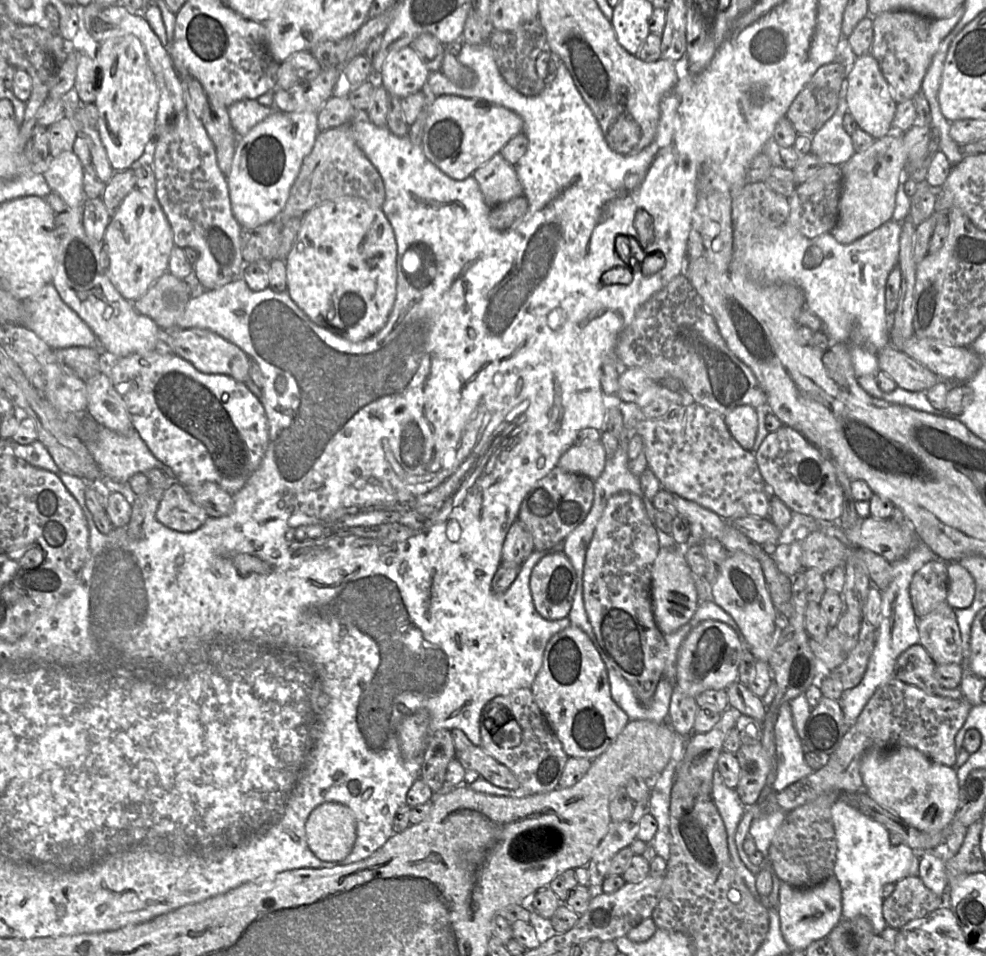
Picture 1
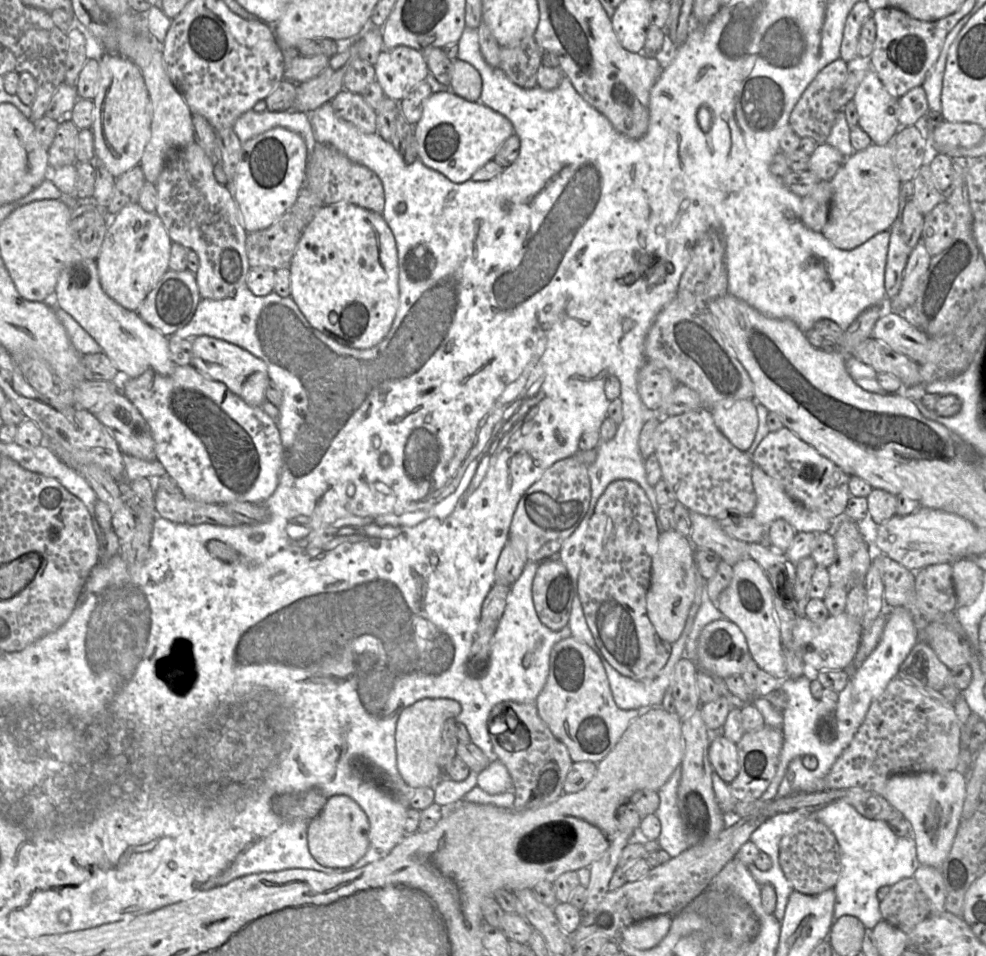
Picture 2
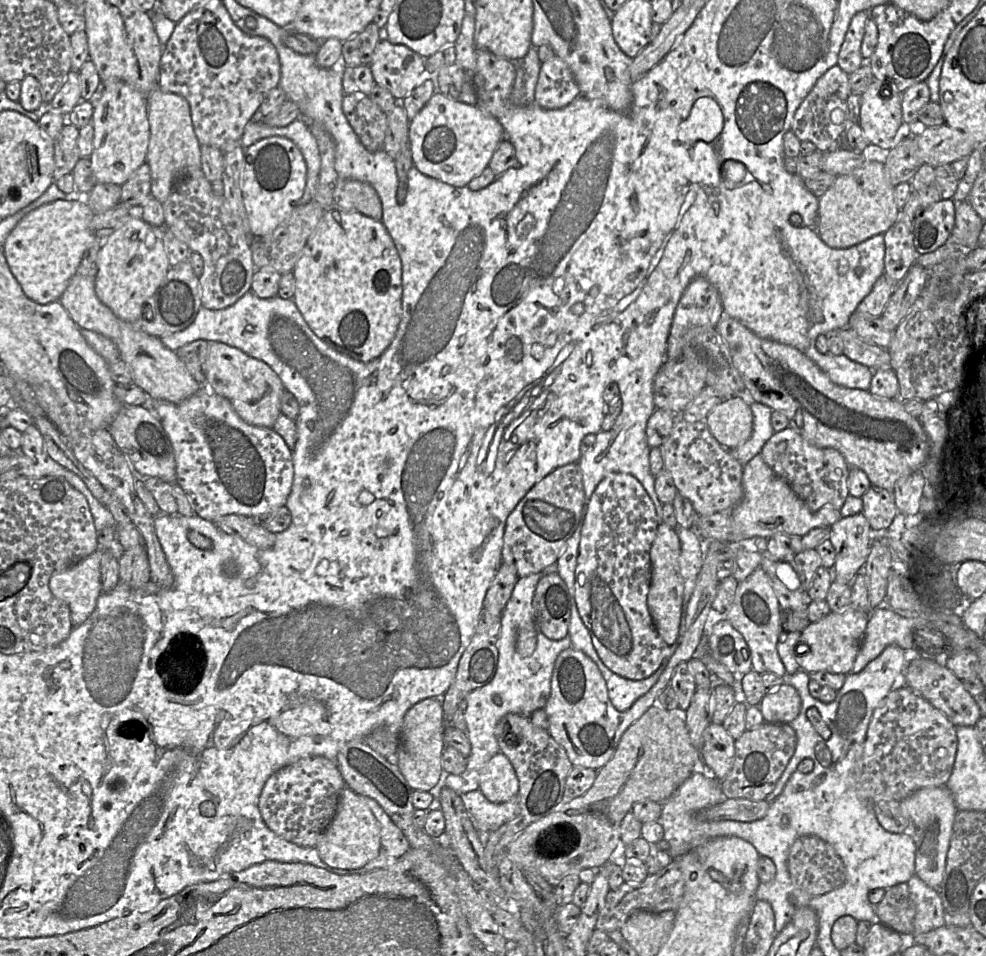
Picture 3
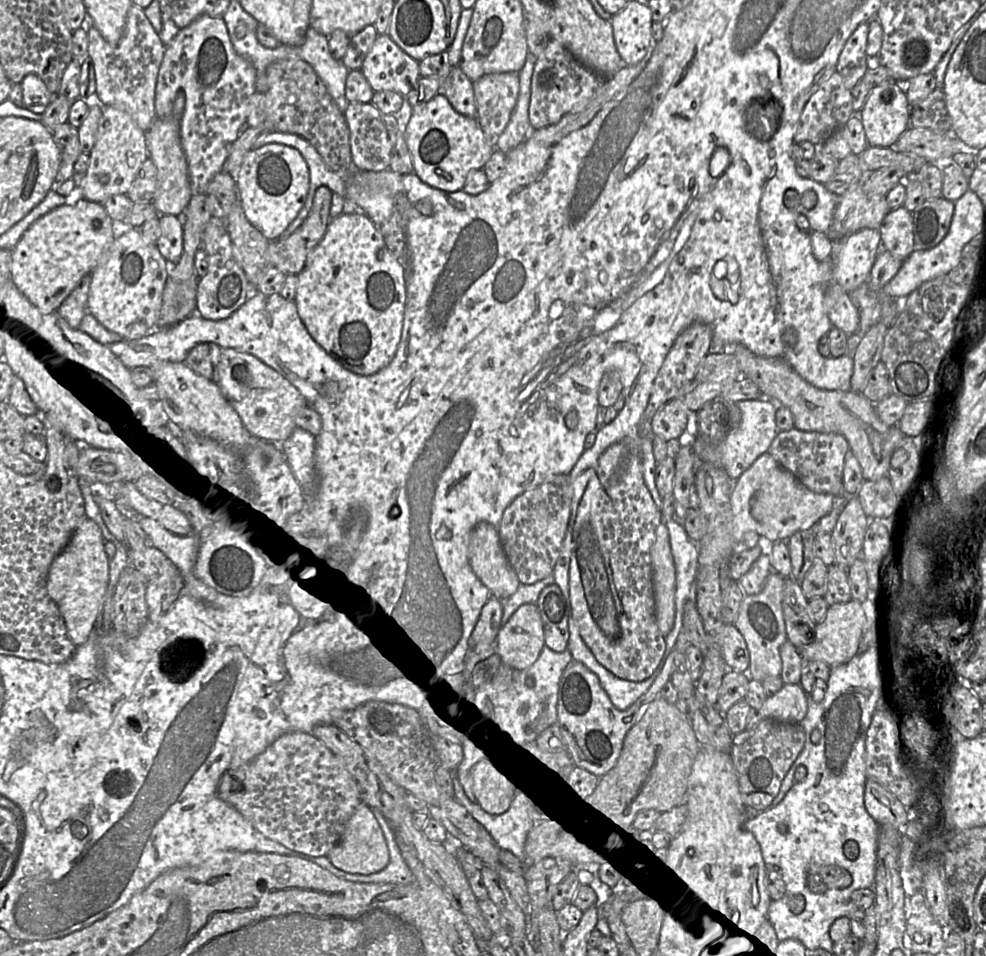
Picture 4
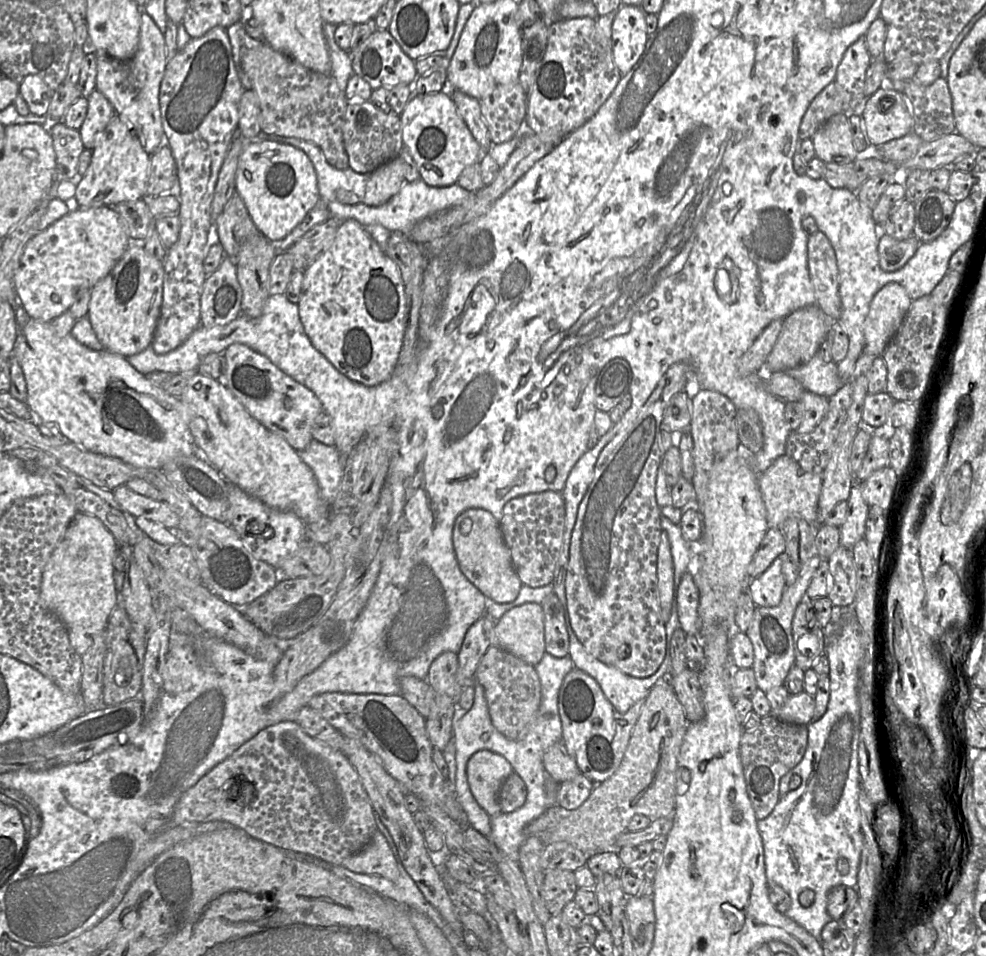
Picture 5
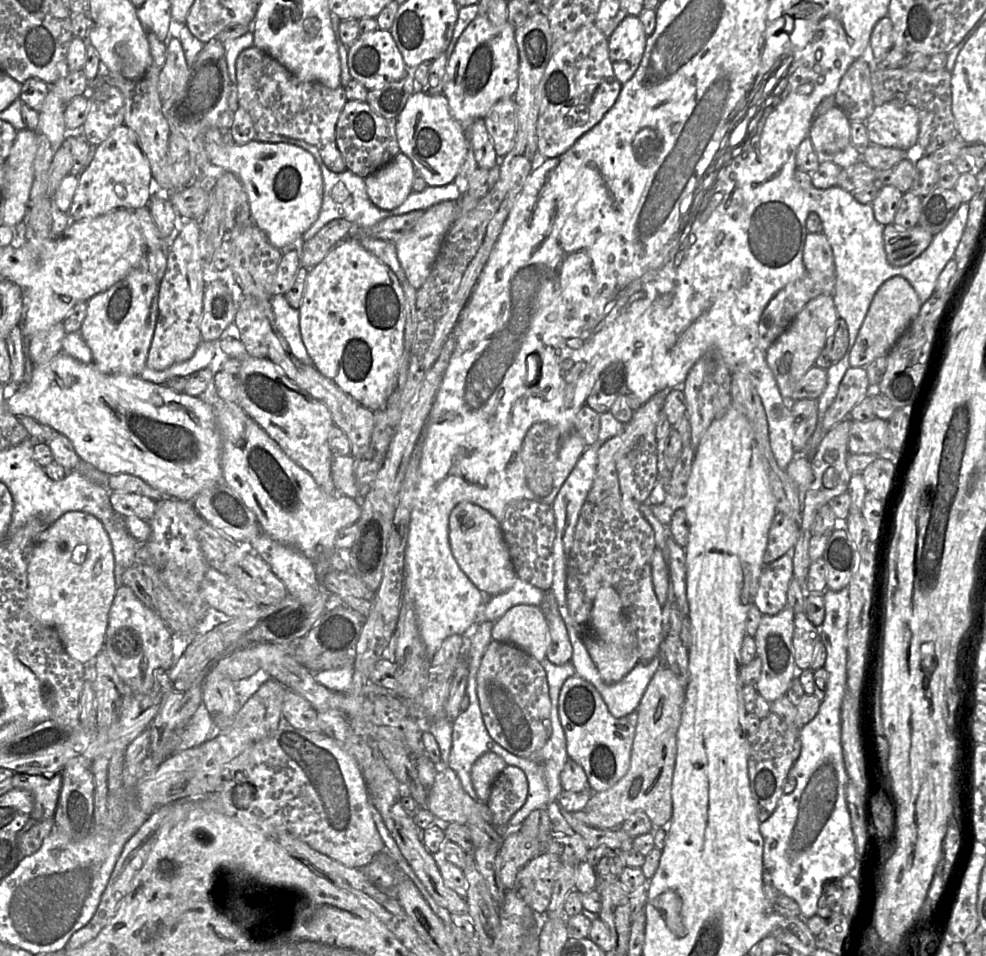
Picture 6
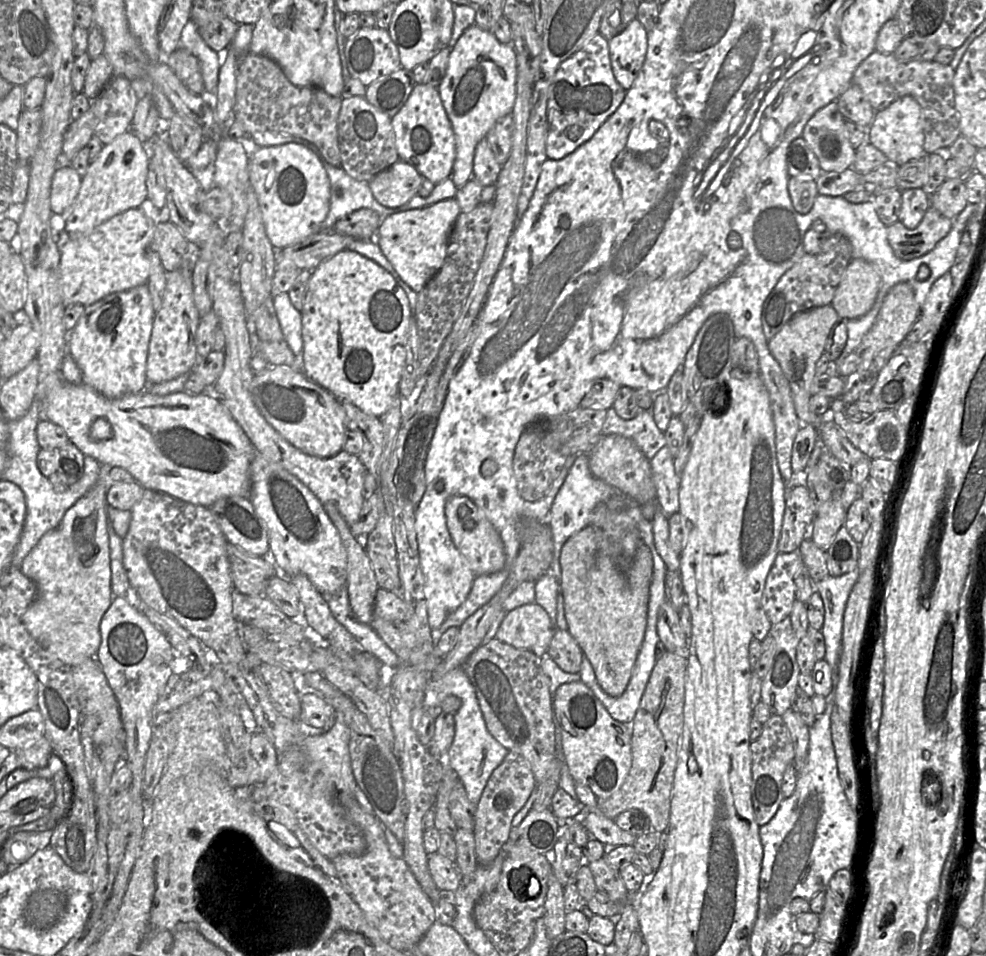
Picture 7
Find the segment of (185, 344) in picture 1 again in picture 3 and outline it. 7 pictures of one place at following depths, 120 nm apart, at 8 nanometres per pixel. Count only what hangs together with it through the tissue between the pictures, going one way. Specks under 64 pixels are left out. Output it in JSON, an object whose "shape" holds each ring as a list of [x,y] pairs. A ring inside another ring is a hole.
{"shape":[[[208,341],[205,376],[206,382],[203,385],[228,399],[243,421],[258,427],[273,428],[281,414],[280,402],[285,387],[269,365],[236,347]]]}

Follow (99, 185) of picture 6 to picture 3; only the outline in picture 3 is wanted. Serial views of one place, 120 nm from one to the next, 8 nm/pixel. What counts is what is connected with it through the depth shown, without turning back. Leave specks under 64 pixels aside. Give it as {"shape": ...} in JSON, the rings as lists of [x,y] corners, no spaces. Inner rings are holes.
{"shape":[[[119,80],[101,85],[102,91],[92,103],[93,150],[89,159],[96,183],[121,186],[146,162],[150,134],[146,95]]]}

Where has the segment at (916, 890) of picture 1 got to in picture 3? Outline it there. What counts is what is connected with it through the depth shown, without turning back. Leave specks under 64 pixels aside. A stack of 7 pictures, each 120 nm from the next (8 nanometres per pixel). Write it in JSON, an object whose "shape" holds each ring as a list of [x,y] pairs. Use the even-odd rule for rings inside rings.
{"shape":[[[907,883],[886,889],[882,900],[875,905],[875,912],[886,927],[903,936],[915,936],[913,930],[916,908]]]}

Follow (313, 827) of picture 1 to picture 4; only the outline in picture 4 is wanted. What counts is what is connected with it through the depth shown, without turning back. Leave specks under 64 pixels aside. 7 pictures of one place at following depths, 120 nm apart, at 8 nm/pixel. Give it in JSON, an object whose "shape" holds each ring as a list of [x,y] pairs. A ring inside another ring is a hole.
{"shape":[[[359,804],[347,822],[340,841],[330,850],[327,858],[336,868],[356,874],[376,873],[387,866],[389,850],[386,840],[378,821],[367,804]]]}

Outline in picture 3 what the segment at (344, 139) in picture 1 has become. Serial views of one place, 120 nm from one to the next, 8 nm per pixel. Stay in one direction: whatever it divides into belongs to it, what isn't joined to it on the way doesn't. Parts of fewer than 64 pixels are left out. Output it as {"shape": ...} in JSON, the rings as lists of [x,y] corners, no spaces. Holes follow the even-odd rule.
{"shape":[[[338,177],[333,192],[333,200],[335,207],[358,211],[367,217],[382,222],[381,199],[369,183]]]}

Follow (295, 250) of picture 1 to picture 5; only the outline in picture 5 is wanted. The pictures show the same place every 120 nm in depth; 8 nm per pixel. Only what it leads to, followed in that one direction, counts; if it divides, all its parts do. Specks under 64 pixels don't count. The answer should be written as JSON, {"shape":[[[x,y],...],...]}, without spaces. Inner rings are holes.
{"shape":[[[354,219],[341,221],[332,245],[304,271],[302,292],[297,303],[304,331],[312,345],[343,375],[365,386],[376,386],[393,374],[401,355],[405,335],[405,284],[396,263],[381,250],[366,228]]]}

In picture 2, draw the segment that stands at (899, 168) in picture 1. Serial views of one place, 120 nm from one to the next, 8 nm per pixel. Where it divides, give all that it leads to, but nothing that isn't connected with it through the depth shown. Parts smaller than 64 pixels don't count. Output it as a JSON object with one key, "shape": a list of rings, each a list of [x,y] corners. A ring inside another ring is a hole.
{"shape":[[[871,143],[866,149],[854,152],[845,160],[830,183],[832,198],[829,216],[821,233],[834,247],[841,250],[853,250],[876,234],[890,230],[898,219],[901,181],[894,161],[892,144],[880,146]]]}

